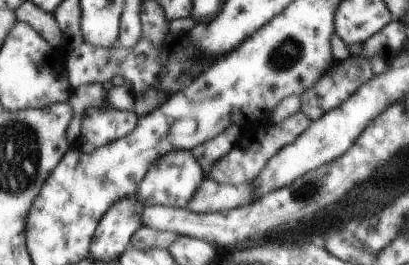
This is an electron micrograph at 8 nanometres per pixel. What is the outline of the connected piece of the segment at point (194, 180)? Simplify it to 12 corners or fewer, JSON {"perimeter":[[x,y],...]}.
{"perimeter":[[190,150],[152,164],[136,196],[186,209],[206,172]]}

